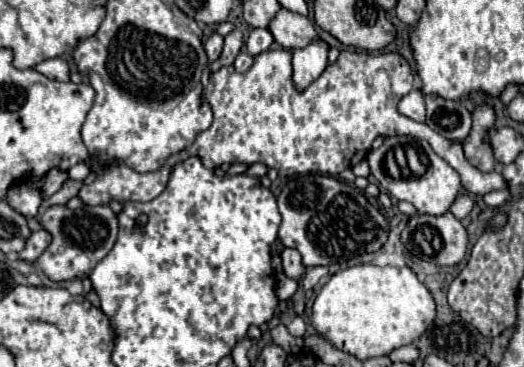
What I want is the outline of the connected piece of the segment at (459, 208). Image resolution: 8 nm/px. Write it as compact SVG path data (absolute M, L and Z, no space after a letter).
M468 193L460 195L460 197L454 201L454 205L450 207L450 213L454 213L458 219L468 217L468 215L470 215L470 211L472 211L472 199L468 197Z

